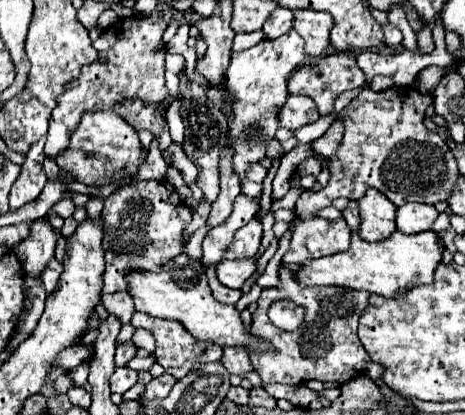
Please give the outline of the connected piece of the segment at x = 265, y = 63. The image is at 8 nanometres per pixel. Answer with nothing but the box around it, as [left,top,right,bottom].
[208,30,306,178]

